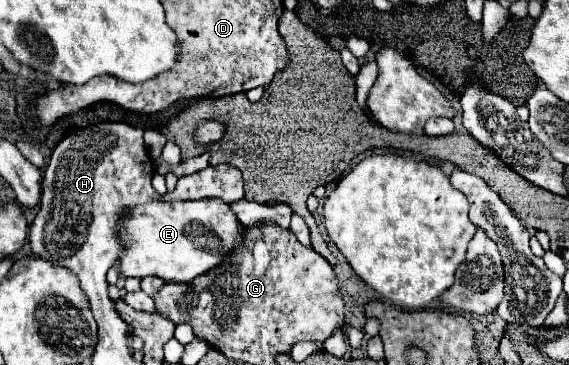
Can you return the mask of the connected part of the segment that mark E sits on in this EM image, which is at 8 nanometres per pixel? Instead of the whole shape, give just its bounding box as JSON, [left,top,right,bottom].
[119,199,245,283]

